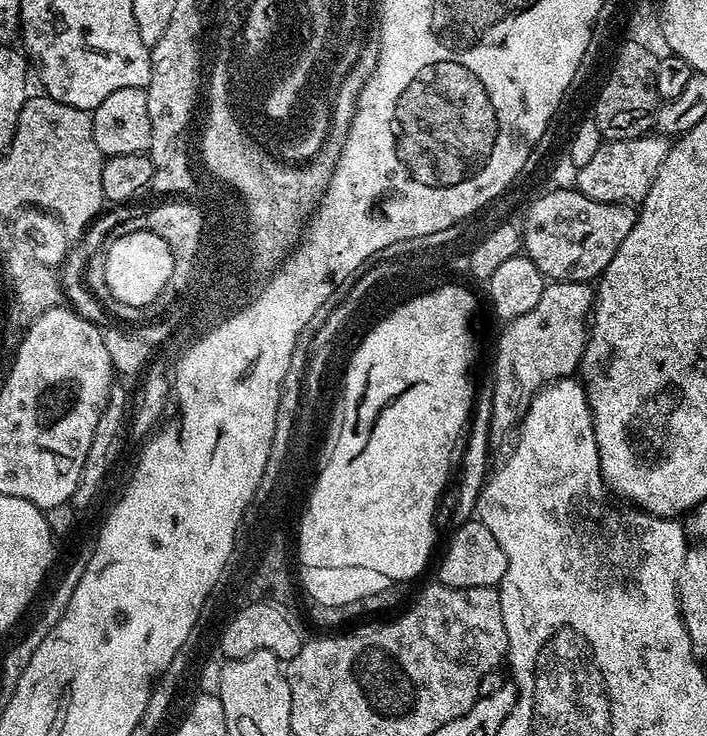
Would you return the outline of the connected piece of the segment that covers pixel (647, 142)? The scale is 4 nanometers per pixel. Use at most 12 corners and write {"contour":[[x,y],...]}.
{"contour":[[659,134],[604,140],[575,169],[594,202],[639,205],[668,156]]}

